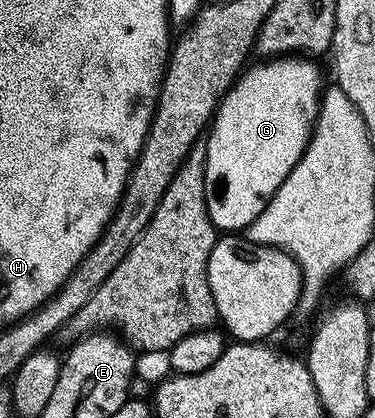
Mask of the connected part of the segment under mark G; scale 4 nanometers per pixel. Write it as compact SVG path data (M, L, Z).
M278 56L273 60L262 60L259 66L251 65L243 69L237 75L236 81L222 101L218 103L218 111L214 114L214 121L209 127L208 133L204 138L206 148L206 203L208 204L208 216L212 220L214 229L219 232L242 232L247 226L252 225L264 212L264 208L269 204L271 196L280 188L280 184L292 172L292 168L302 159L302 154L306 151L306 145L310 142L310 136L314 132L314 124L318 120L318 104L322 100L324 93L324 81L322 74L318 71L317 61L311 60L306 56Z

